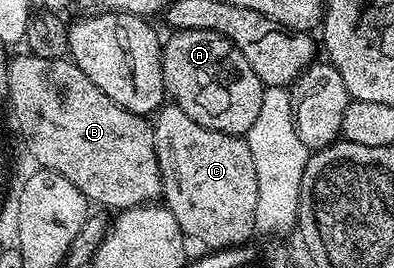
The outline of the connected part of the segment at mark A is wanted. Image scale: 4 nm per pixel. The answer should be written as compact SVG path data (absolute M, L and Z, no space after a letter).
M186 29L172 31L169 39L162 43L162 73L164 85L169 96L174 98L175 106L181 107L198 125L206 125L206 129L221 131L227 135L247 136L250 125L258 118L258 109L262 109L262 93L264 84L258 73L250 69L250 61L242 57L242 53L225 37L206 29Z

